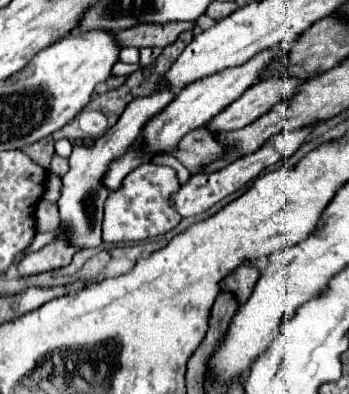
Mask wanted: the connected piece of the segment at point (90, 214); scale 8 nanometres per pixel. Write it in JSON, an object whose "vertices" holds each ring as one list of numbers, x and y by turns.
{"vertices":[[162,91,162,93,154,93,150,97,134,99,124,109,118,123,112,129,108,129,102,137,94,139,94,143,90,147,86,147,84,143,74,147,74,151,68,159,70,171,62,177,62,189,60,189,60,199,58,199,62,223,58,225,58,229,54,229,50,233,38,233,32,241,30,251,40,251,44,245,50,245,52,241,56,241,56,237,62,237,62,235,68,237,68,241,74,241,74,245,78,249,90,249,90,247,102,245,102,211,104,211,104,201,110,193,104,187,104,173,108,171,108,165,112,161,120,159,124,155,124,149,128,149,128,145,132,145,136,141,136,137,140,135,140,129,144,127,144,121,148,121,148,117,154,117,172,99,174,99,172,91]]}

